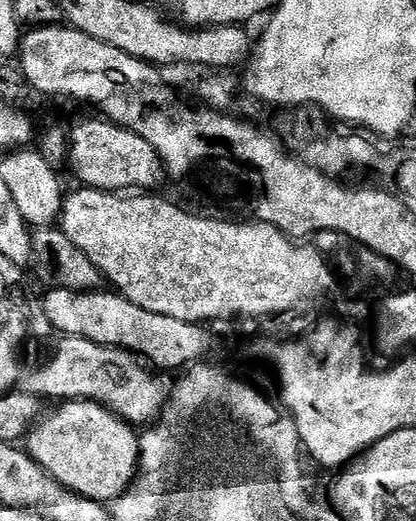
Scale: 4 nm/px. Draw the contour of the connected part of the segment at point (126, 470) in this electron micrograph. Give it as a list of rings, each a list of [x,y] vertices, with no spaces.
[[[67,400],[55,411],[44,413],[31,428],[25,439],[25,449],[32,460],[41,464],[48,472],[58,478],[68,489],[74,490],[87,498],[107,504],[126,493],[132,487],[139,468],[140,451],[138,433],[124,422],[119,415],[102,406],[99,402]]]

